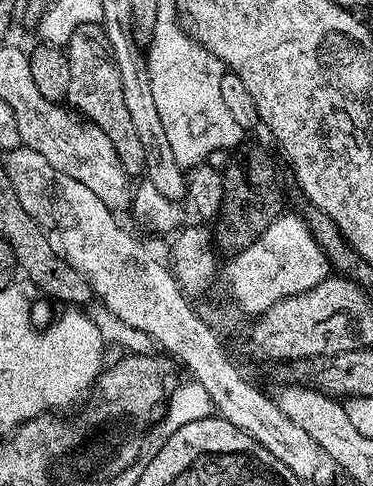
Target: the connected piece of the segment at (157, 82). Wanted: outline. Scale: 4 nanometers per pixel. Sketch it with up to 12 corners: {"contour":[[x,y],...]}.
{"contour":[[164,19],[146,49],[173,158],[190,170],[244,143],[225,71]]}

